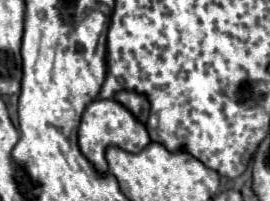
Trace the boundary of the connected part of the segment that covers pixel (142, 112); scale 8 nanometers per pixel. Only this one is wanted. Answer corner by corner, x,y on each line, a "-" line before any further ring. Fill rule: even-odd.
123,90
123,92
117,92
113,98
117,102
121,102
125,108
129,108
141,122
147,122
147,116
149,116
149,100
147,100
147,96

